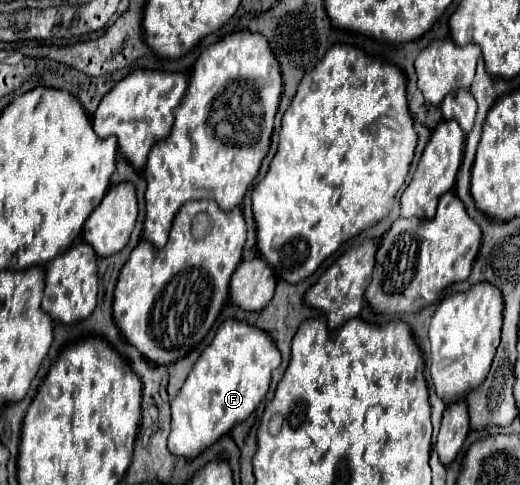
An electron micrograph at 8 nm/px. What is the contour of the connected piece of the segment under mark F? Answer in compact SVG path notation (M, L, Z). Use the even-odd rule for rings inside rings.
M224 321L172 401L172 431L168 437L170 453L184 459L198 457L222 435L230 433L236 423L246 421L266 397L272 371L280 361L280 351L268 333L246 321Z

